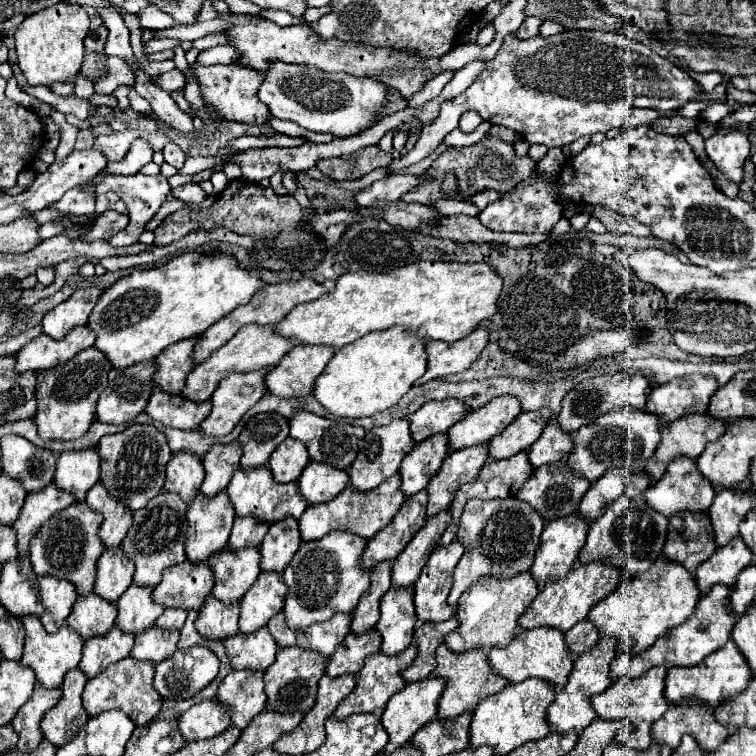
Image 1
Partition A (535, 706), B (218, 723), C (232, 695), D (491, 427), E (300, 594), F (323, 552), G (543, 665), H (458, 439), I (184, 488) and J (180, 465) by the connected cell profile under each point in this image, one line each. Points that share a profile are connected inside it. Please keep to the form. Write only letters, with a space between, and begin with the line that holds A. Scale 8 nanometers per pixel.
A
B
C
D H
E F
G
I J

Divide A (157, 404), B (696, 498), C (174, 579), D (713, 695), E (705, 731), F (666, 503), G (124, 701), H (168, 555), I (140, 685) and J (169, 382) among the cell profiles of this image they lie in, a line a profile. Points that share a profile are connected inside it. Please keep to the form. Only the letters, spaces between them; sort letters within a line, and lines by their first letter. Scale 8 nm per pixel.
A
B F
C
D
E
G I
H
J

